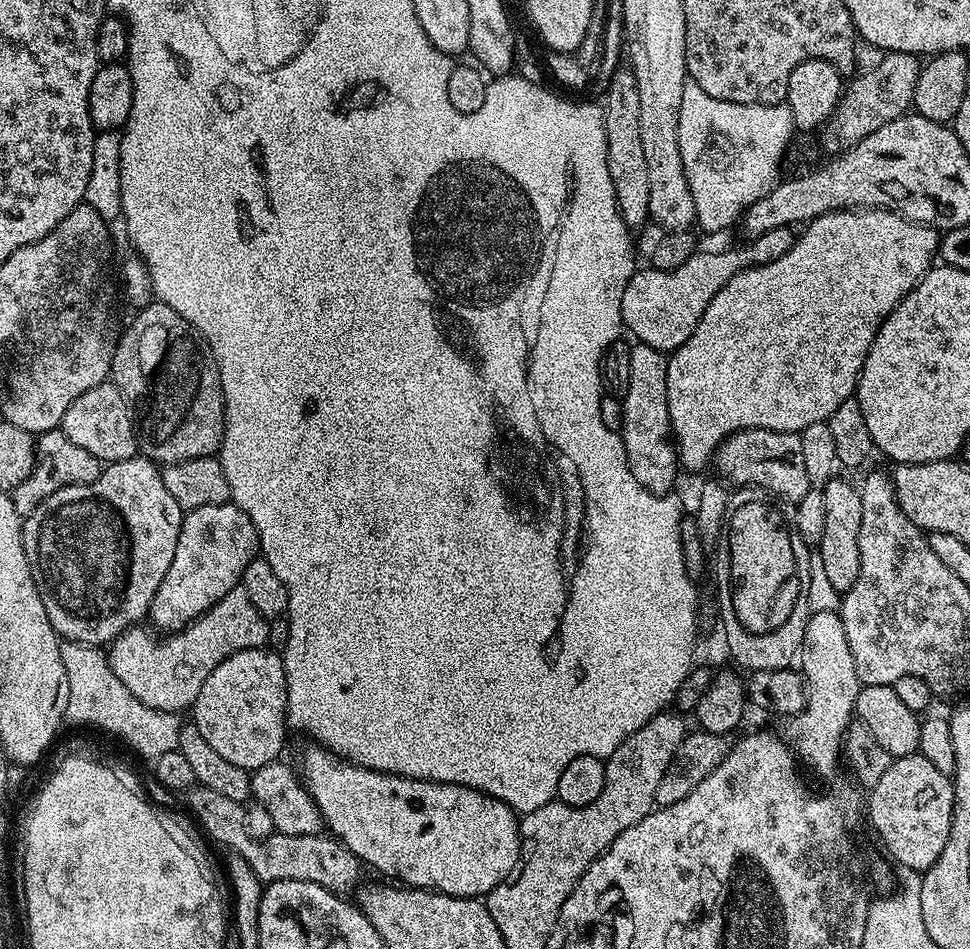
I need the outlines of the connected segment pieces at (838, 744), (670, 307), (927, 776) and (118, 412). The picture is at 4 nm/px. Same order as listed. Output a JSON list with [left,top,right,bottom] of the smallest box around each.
[[780,611,861,775],[622,228,797,354],[867,755,954,873],[59,382,138,465]]

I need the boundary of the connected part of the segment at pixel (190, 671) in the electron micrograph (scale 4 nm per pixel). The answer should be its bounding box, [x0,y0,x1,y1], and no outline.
[106,586,268,714]

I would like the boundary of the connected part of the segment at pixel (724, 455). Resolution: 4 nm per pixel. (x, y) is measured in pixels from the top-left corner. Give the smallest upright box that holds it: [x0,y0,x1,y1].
[714,428,810,502]

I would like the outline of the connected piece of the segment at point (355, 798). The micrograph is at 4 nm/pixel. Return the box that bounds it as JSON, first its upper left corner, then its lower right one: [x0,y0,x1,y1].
[298,747,520,898]

